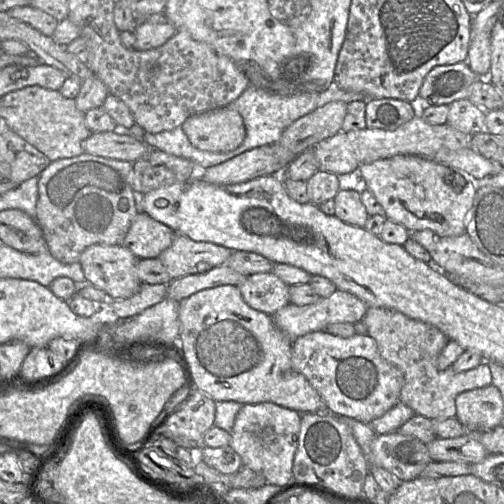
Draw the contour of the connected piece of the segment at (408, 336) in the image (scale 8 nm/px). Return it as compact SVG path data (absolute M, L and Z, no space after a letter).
M378 307L368 308L362 321L367 335L377 342L382 358L402 373L400 403L410 407L416 415L433 421L453 418L456 416L455 400L460 393L492 384L491 371L485 361L460 373L451 368L438 370L437 358L449 339L430 324L411 319L395 310Z

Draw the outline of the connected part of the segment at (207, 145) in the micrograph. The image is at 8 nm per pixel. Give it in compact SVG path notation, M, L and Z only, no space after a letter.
M229 106L195 114L181 127L195 148L215 153L238 148L246 136L242 116Z

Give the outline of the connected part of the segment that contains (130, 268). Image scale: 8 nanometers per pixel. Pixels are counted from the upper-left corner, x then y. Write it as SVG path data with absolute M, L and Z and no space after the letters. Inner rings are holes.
M92 244L80 255L86 281L102 289L109 300L127 299L138 292L138 258L124 245Z

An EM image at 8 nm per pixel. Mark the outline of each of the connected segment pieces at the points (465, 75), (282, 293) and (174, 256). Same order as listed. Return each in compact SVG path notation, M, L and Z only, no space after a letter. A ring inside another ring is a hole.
M466 61L453 65L436 66L426 75L419 89L420 103L430 106L449 105L456 100L466 99L469 96L469 87L479 78L486 77L479 77L471 70Z
M272 272L248 276L237 287L247 305L271 316L290 303L290 286Z
M176 234L170 247L158 256L171 280L225 265L234 251L209 242L196 242Z

